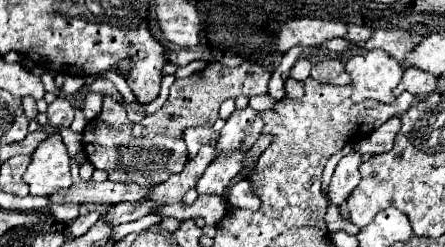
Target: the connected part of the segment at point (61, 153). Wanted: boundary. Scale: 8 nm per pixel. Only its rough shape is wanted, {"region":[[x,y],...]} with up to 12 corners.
{"region":[[58,133],[38,145],[24,173],[30,195],[72,185],[68,149]]}

